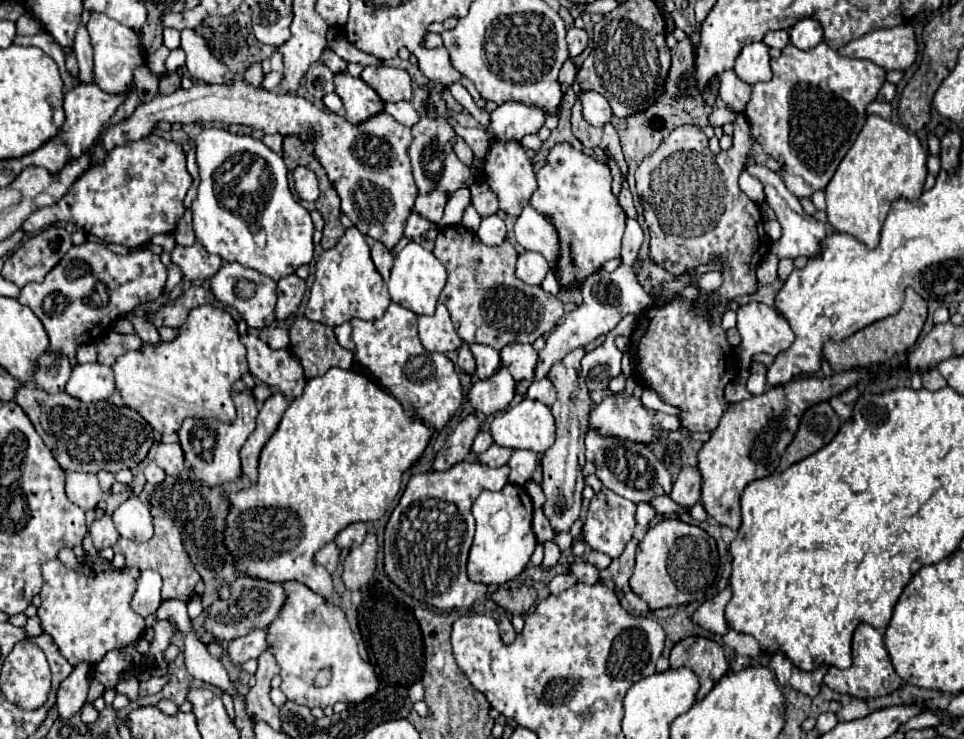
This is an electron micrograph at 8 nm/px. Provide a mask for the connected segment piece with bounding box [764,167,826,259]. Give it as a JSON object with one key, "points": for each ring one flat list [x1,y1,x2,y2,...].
{"points":[[764,167,764,193,766,193,766,203,774,209,776,219,782,225,782,237,780,237,778,243,774,243,772,251,780,259,784,259,784,257,792,257,792,259,806,257,806,259,810,259,814,255,820,255,822,253,822,245,820,243,826,239,824,223,818,223,814,217,806,215,802,205,800,205,800,201,798,201,798,197,794,197,790,191,786,191,786,185,780,179,780,175,770,171,768,167]]}

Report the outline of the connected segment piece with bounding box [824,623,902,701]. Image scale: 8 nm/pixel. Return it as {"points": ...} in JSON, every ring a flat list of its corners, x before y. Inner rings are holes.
{"points":[[862,623,858,625,858,629,854,631,854,639,852,639,852,667,850,669,838,669,838,667,830,667,826,677,824,677,824,683,832,689,832,691,838,691,838,693,844,693,844,695,850,695,850,697,858,697,858,699,864,699,864,701,870,701,870,699,878,699,878,697,886,697,894,691,898,691,898,687,902,685,902,679,896,675,894,667,892,667,892,661,888,657,888,651,884,647,884,637,878,629]]}

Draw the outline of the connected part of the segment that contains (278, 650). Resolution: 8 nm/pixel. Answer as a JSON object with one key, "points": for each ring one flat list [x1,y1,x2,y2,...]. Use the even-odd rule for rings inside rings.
{"points":[[296,581,284,583,284,589,288,591,284,611,280,611,280,615,268,627,268,643,282,669,280,671,282,693,290,701,296,701,306,707,322,707,322,709,338,701,358,703,374,695,378,689,374,667,360,659,344,611,328,603,324,597,312,593,302,583],[326,667,332,669,330,683,326,687,314,687,312,679,320,669]]}

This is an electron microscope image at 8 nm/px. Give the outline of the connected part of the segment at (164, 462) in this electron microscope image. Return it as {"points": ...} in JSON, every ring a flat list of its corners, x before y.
{"points":[[160,443,156,451,156,463,168,473,178,475,184,469,184,451,178,443]]}

